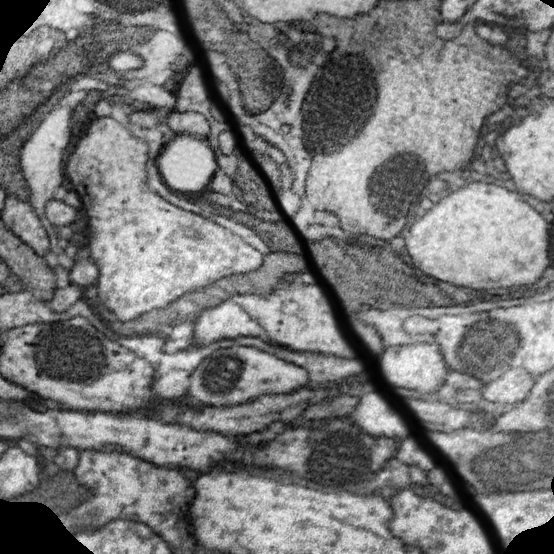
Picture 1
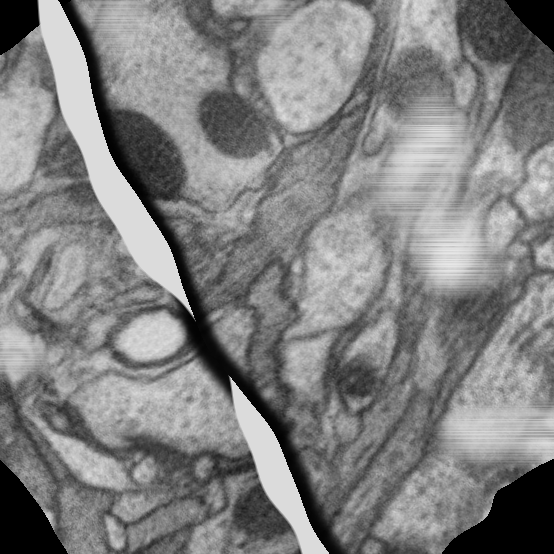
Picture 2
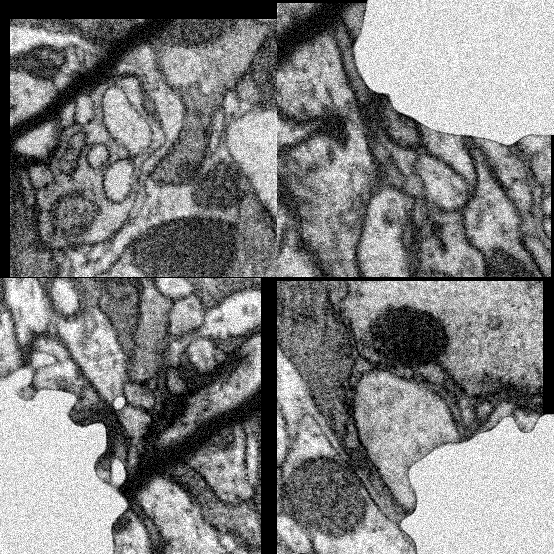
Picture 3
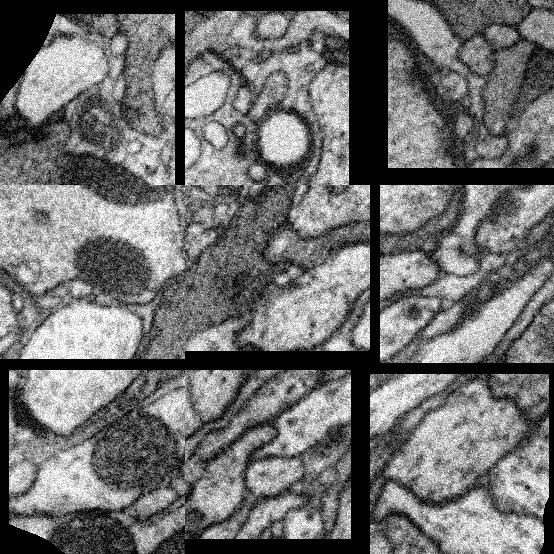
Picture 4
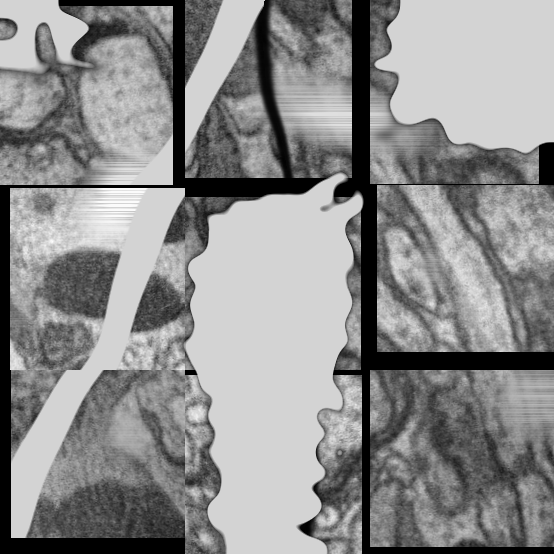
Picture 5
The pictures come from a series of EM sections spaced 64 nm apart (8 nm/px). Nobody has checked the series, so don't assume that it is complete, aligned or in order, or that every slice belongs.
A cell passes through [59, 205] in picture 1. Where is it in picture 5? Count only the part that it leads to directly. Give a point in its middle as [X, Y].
[326, 515]

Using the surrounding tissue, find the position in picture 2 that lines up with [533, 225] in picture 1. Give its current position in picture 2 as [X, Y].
[321, 8]

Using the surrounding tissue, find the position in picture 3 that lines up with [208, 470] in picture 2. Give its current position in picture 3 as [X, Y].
[165, 408]

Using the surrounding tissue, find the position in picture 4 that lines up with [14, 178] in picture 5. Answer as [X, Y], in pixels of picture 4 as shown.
[19, 239]

